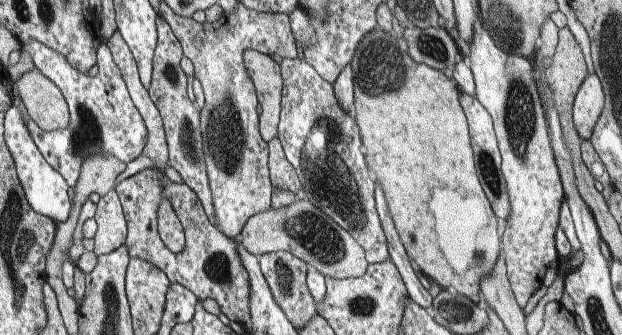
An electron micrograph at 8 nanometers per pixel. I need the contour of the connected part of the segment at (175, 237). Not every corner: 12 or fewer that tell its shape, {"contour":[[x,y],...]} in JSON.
{"contour":[[166,198],[158,208],[158,231],[174,254],[185,249],[185,229]]}

